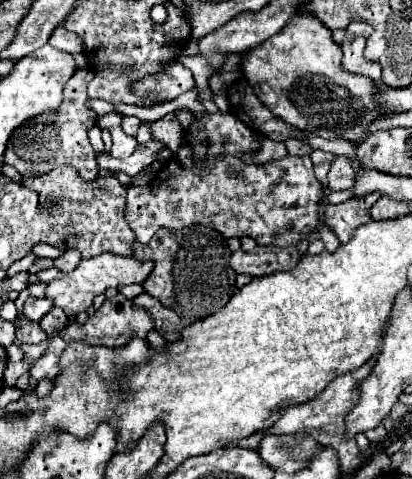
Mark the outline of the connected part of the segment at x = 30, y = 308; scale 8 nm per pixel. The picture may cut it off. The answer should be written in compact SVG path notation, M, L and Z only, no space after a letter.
M28 297L24 301L24 317L30 319L30 321L40 321L50 309L52 309L52 303L46 297L44 299L32 299L32 297Z

